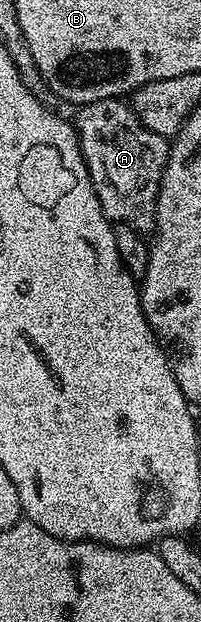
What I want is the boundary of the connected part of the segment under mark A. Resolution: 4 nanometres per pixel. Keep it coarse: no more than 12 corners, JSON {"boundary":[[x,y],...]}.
{"boundary":[[131,103],[74,116],[94,194],[113,225],[156,226],[169,141]]}

